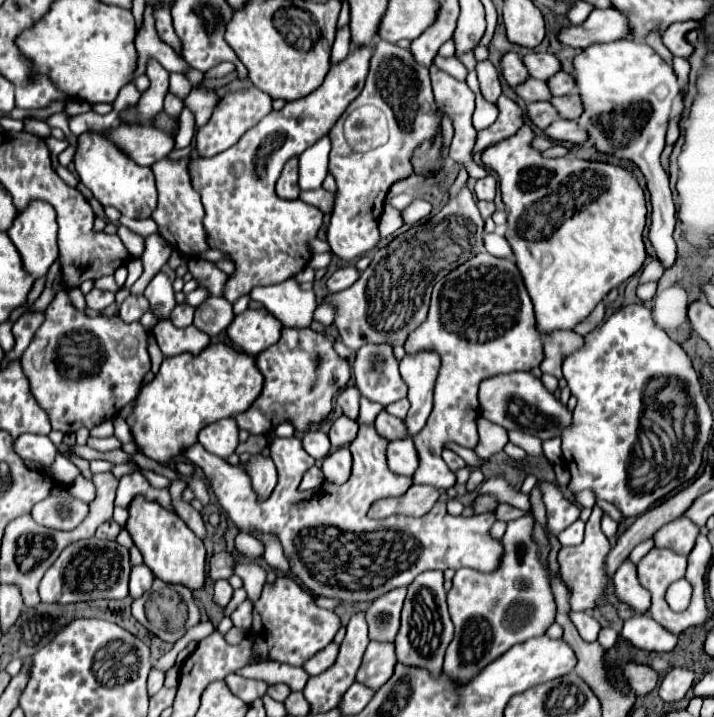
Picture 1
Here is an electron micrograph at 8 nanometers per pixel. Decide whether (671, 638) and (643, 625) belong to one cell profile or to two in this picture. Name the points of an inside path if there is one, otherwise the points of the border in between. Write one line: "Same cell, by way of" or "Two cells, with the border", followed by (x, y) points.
Same cell, by way of (657, 631)

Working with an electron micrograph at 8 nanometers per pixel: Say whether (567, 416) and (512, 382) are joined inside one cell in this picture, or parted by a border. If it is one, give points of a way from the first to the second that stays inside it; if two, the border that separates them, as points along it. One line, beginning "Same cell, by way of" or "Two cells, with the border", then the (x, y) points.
Same cell, by way of (545, 396), (521, 391)

